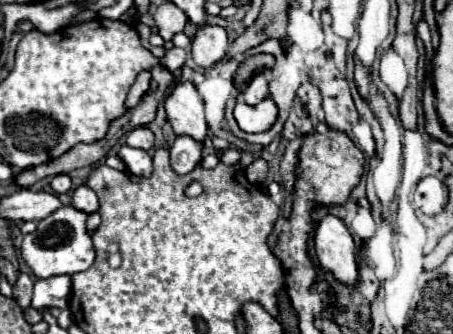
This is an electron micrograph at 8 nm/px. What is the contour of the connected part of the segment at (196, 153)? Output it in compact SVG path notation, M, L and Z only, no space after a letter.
M178 135L170 147L170 163L180 175L190 173L202 161L202 145L190 135Z

